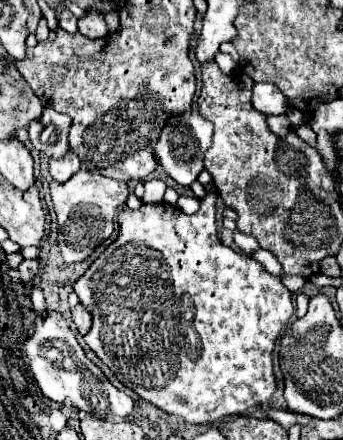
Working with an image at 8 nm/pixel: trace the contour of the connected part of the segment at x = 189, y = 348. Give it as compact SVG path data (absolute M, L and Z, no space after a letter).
M206 184L204 188L208 188L208 194L204 198L200 198L200 210L192 216L182 214L178 208L174 208L170 204L144 204L138 210L130 210L130 208L122 210L118 214L118 224L120 224L118 238L92 262L92 266L84 272L84 276L74 282L74 292L78 294L80 304L84 304L86 310L92 314L92 328L84 336L88 348L114 372L114 376L124 386L134 390L142 400L154 404L156 408L160 408L162 412L166 412L170 416L182 416L186 422L192 422L192 424L216 422L224 416L240 414L248 408L268 404L270 396L276 390L276 380L274 380L274 372L272 372L274 342L280 336L280 332L288 326L288 320L294 314L294 304L290 300L290 292L286 290L286 286L280 282L278 276L272 276L256 260L252 260L250 256L236 254L232 248L224 246L218 240L216 226L214 226L216 192L214 192L212 184Z

